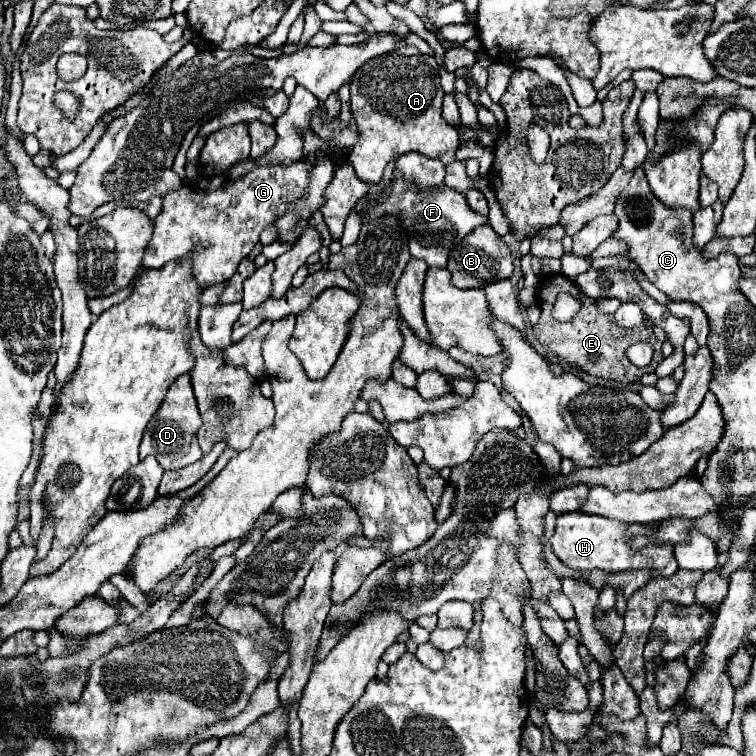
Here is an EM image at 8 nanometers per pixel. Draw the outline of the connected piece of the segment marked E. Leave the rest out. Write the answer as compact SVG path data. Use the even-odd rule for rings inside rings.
M561 274L545 276L541 280L541 286L539 286L539 306L541 306L541 318L539 318L537 326L533 328L537 340L541 344L545 344L549 352L553 352L555 356L563 358L565 362L569 362L573 366L579 366L587 374L593 374L593 376L599 376L599 378L605 378L605 380L619 380L619 382L627 384L627 382L637 382L647 372L655 372L657 364L663 360L661 340L653 334L651 328L621 328L621 326L617 326L613 316L599 312L595 308L595 304L593 304L593 298L585 296L577 288L575 282L571 282L569 278L565 278ZM561 292L567 292L567 294L575 296L581 302L581 308L579 308L577 316L571 318L569 322L559 322L559 320L555 320L551 316L551 308L553 308L555 300L557 300L557 296ZM635 342L647 342L647 344L653 346L655 354L653 354L651 364L639 368L633 362L629 362L629 358L625 356L625 350L631 344L635 344Z

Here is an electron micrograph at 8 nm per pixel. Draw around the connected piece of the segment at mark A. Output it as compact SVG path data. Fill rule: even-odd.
M399 48L361 66L351 80L351 112L361 132L359 144L349 152L355 174L367 184L377 184L385 166L411 150L451 164L459 150L459 134L441 116L443 96L439 64L417 48Z

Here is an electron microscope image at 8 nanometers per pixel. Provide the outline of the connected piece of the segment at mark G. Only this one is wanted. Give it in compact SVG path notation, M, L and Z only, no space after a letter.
M299 158L287 166L279 166L279 164L277 166L255 166L251 172L243 174L239 180L227 180L217 190L205 192L205 196L201 196L201 190L197 186L183 182L183 188L163 196L163 210L155 218L155 230L153 230L153 238L147 246L147 252L143 254L143 266L145 268L161 268L169 260L175 260L175 258L187 256L189 252L195 252L195 258L193 258L195 268L193 270L195 270L195 276L197 276L201 288L207 288L211 284L231 278L235 274L235 268L239 266L239 262L259 242L259 234L267 226L275 224L275 220L279 216L283 216L287 212L287 208L305 194L305 190L309 188L309 182L311 182L309 174L313 168L315 166L311 164L311 158Z

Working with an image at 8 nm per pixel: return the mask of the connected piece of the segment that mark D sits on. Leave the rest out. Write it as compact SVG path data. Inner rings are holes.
M191 372L179 376L167 390L167 396L155 416L149 420L141 448L139 448L139 458L143 460L145 456L155 456L157 462L163 466L163 470L179 470L183 466L189 466L197 462L203 454L197 444L197 430L201 426L201 416L197 410L197 400L191 388Z

